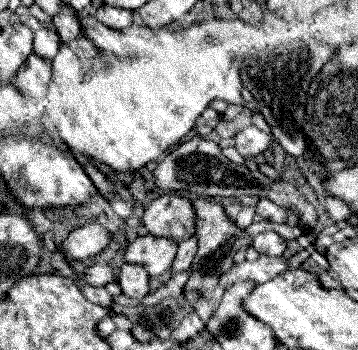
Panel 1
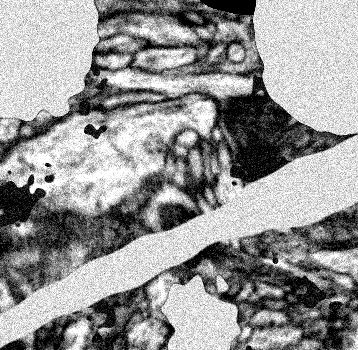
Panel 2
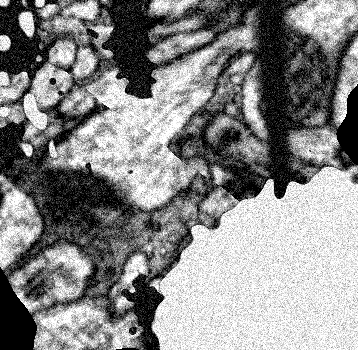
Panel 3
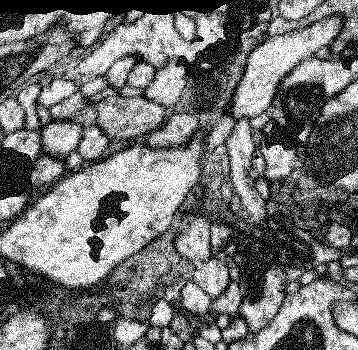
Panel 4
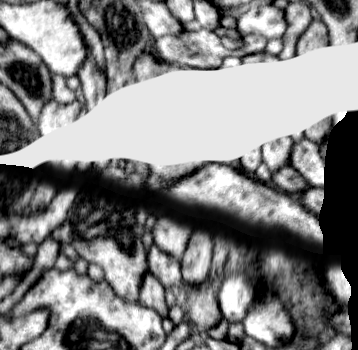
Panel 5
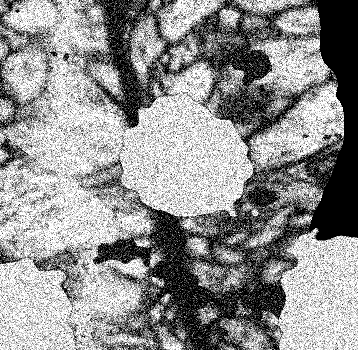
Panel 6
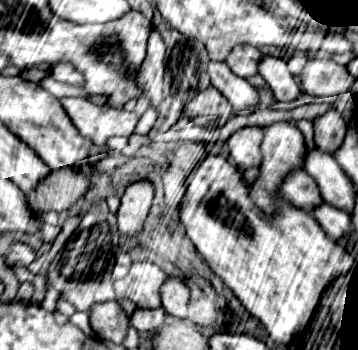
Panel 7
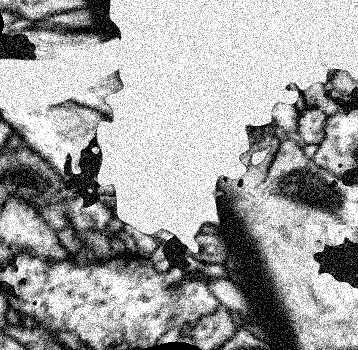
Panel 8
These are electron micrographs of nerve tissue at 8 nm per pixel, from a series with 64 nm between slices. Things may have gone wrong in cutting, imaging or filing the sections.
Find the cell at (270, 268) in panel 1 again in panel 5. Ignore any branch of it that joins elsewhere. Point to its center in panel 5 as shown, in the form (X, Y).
(8, 261)

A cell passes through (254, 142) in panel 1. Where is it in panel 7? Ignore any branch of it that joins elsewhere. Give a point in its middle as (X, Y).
(97, 123)

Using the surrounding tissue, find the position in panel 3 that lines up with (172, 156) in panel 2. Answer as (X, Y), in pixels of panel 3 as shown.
(226, 87)

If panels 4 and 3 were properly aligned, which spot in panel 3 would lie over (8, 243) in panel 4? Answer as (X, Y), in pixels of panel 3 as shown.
(33, 177)

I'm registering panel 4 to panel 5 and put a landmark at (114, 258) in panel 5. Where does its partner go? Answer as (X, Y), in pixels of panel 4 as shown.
(269, 285)

